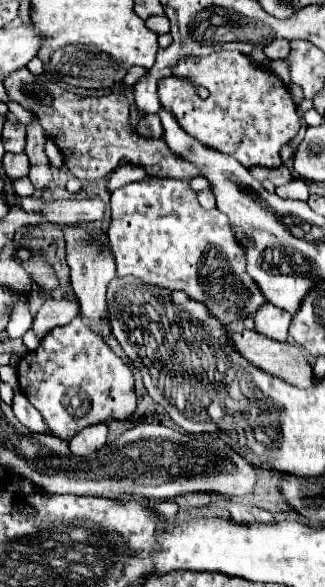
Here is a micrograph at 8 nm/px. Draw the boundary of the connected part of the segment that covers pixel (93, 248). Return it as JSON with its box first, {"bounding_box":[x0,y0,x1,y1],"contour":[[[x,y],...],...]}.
{"bounding_box":[65,227,115,335],"contour":[[[67,227],[65,239],[67,239],[67,263],[71,267],[71,287],[79,301],[81,315],[91,319],[91,329],[95,329],[95,333],[101,335],[101,323],[103,323],[103,315],[105,315],[105,307],[107,307],[105,291],[107,291],[107,283],[115,277],[115,259],[109,249],[101,249],[93,243],[85,241],[85,239],[89,239],[89,235],[87,235],[87,231],[83,231],[79,227]]]}

